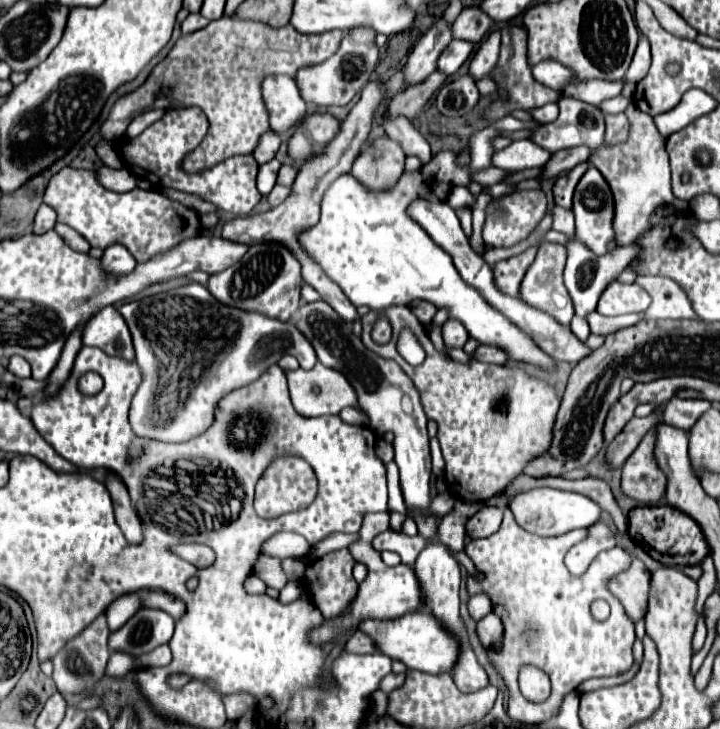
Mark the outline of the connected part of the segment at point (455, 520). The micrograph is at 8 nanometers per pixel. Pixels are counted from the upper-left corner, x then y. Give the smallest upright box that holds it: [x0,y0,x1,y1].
[437,501,483,551]

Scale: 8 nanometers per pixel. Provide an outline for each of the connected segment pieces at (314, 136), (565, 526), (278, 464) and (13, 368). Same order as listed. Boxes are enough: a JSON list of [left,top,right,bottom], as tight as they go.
[[287,113,341,165],[509,487,601,535],[254,455,317,515],[9,357,31,377]]

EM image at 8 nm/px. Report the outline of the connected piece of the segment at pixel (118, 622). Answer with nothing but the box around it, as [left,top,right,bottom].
[105,593,143,631]

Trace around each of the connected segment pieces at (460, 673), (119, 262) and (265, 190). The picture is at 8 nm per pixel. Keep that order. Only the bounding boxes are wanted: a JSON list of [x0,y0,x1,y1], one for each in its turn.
[[453,649,489,693],[101,245,137,275],[257,159,281,195]]

